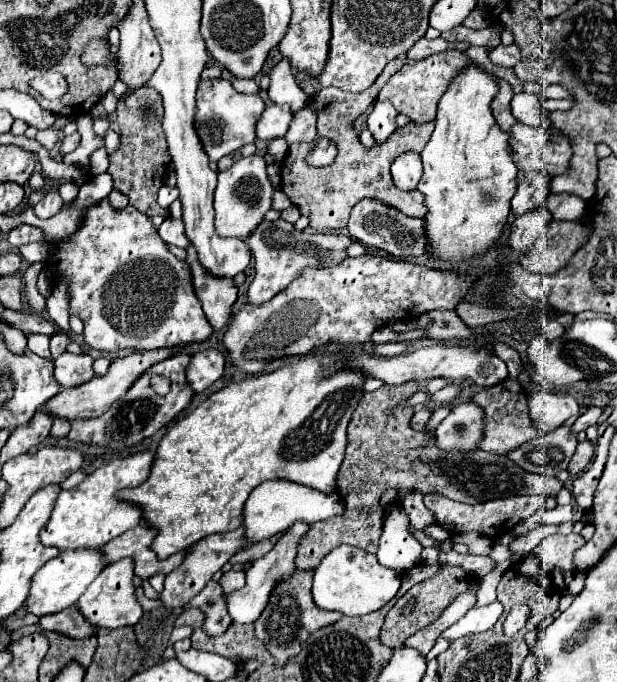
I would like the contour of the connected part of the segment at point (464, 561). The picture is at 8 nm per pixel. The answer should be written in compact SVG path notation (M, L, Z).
M455 550L451 552L441 552L439 554L439 564L449 564L449 566L459 566L463 570L467 570L471 576L475 578L483 578L485 574L489 574L495 566L495 560L491 560L489 556L473 556L473 554L457 554Z

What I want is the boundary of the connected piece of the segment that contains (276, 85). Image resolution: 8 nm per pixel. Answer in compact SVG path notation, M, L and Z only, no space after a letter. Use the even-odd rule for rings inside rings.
M283 58L279 64L273 66L271 70L271 86L269 86L269 98L275 104L291 104L291 108L297 112L307 106L309 96L301 92L297 86L293 74L291 74L291 62Z

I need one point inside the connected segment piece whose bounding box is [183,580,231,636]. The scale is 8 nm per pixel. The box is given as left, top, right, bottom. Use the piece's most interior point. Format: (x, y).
(212, 601)

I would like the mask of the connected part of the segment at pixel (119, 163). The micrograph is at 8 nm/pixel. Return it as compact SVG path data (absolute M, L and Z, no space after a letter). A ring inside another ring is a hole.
M145 86L137 92L133 92L125 102L119 102L117 106L117 122L121 128L121 148L109 156L109 174L113 174L115 188L129 196L131 204L137 206L139 212L147 216L163 214L167 216L169 210L163 210L157 204L157 190L163 186L163 176L167 172L167 166L171 162L165 134L161 128L161 114L163 114L163 102L157 90ZM153 112L153 120L147 120L145 114Z

